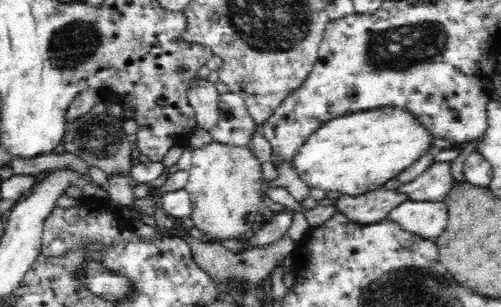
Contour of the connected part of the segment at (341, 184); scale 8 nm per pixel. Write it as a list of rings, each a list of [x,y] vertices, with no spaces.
[[[384,107],[376,110],[359,111],[346,114],[342,117],[332,118],[316,132],[312,132],[306,142],[300,146],[300,152],[294,156],[292,166],[300,177],[306,181],[310,189],[320,189],[325,192],[342,192],[342,195],[360,196],[368,190],[376,190],[384,186],[388,180],[396,178],[402,170],[412,166],[422,154],[433,150],[432,133],[428,133],[408,110]]]

